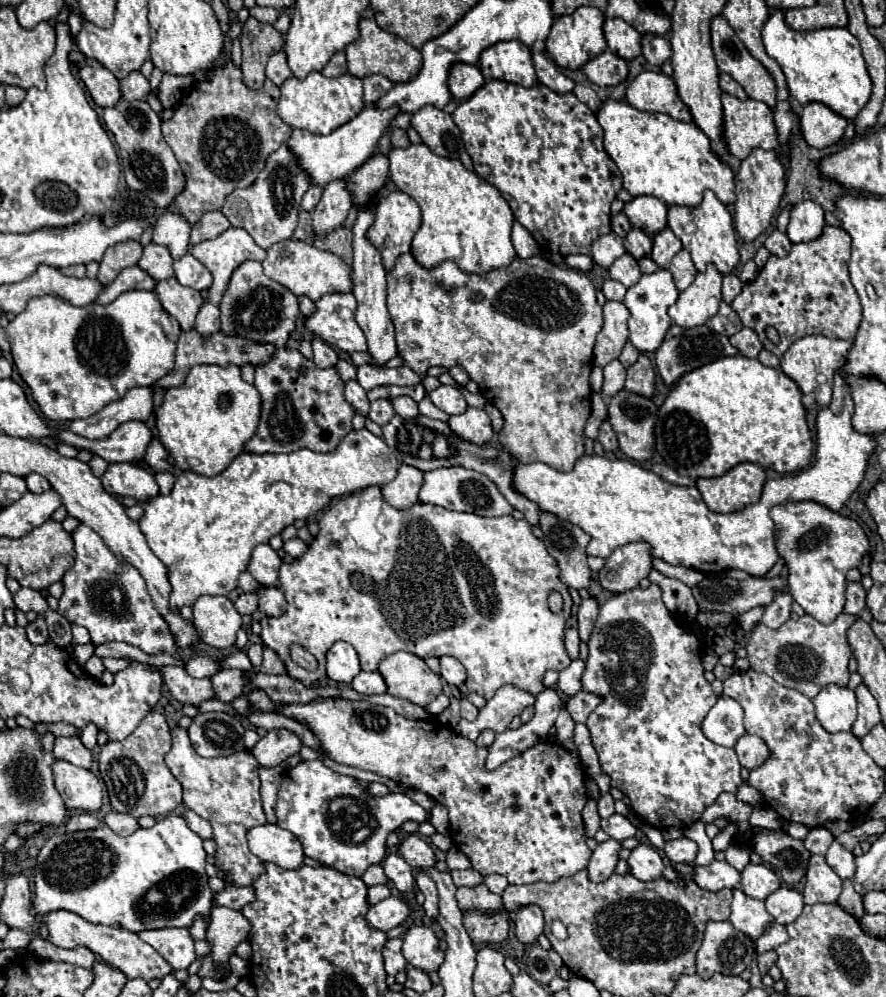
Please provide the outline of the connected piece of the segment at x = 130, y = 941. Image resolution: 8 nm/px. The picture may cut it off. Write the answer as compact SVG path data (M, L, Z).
M54 911L42 917L42 923L48 925L48 939L50 943L64 947L64 949L74 949L74 947L88 947L92 953L100 955L102 961L118 971L122 971L126 977L142 977L146 981L158 977L162 979L164 975L168 975L172 971L172 967L158 955L158 951L154 947L150 947L148 943L144 943L136 933L124 931L124 929L116 929L116 927L106 927L106 925L94 925L84 921L82 917L78 917L76 913L70 911Z

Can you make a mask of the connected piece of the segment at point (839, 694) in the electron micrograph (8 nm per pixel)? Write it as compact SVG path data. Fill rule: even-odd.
M826 685L814 699L816 717L828 733L850 731L856 721L856 695L848 687Z

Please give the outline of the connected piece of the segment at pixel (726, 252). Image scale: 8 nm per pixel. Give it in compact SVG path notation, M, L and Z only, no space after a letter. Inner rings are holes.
M704 191L704 199L698 207L668 207L668 227L674 231L674 235L682 241L682 245L690 251L694 267L704 273L706 265L714 265L722 275L732 273L732 269L738 265L738 243L736 233L732 227L732 215L728 213L726 205L718 201L718 197L712 191Z

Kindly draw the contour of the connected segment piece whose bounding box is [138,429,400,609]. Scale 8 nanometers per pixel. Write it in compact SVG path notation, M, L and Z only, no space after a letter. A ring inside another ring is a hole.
M366 429L350 431L334 451L314 453L310 449L298 449L294 453L266 453L256 455L244 451L238 455L226 471L214 477L204 477L194 471L182 471L176 477L170 495L158 495L144 507L144 515L138 521L142 533L148 539L154 555L168 567L168 579L172 585L170 605L180 609L194 605L200 595L228 595L238 585L238 577L246 571L252 549L268 543L270 537L294 523L294 519L308 519L320 513L334 497L362 491L370 485L384 485L398 473L398 459L390 453L382 437L372 435Z

